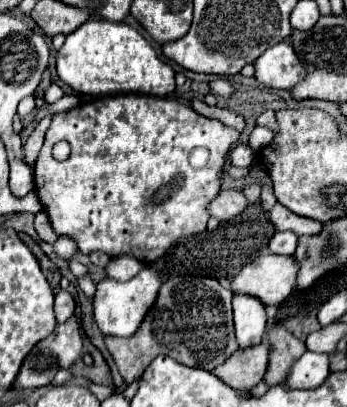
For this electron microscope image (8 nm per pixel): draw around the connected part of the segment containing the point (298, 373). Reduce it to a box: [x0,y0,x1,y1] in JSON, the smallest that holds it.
[287,351,329,389]

